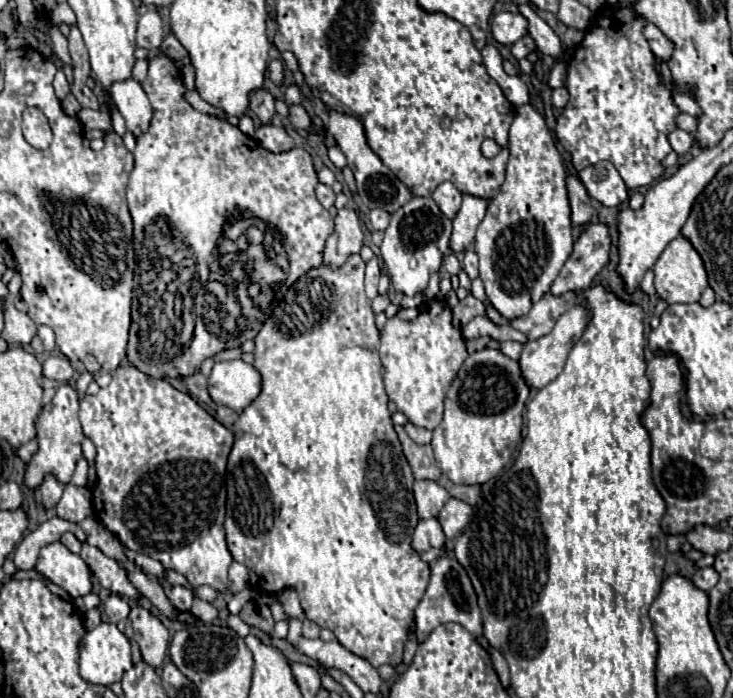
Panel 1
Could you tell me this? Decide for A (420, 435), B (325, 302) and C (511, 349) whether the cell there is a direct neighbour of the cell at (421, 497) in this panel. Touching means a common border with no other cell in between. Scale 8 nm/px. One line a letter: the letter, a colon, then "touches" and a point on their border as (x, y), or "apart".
A: apart
B: touches (414, 500)
C: apart

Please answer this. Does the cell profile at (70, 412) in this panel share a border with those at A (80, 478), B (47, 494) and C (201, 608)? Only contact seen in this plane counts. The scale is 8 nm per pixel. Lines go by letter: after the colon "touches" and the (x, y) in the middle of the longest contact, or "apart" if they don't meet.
A: touches (74, 469)
B: touches (54, 477)
C: apart

